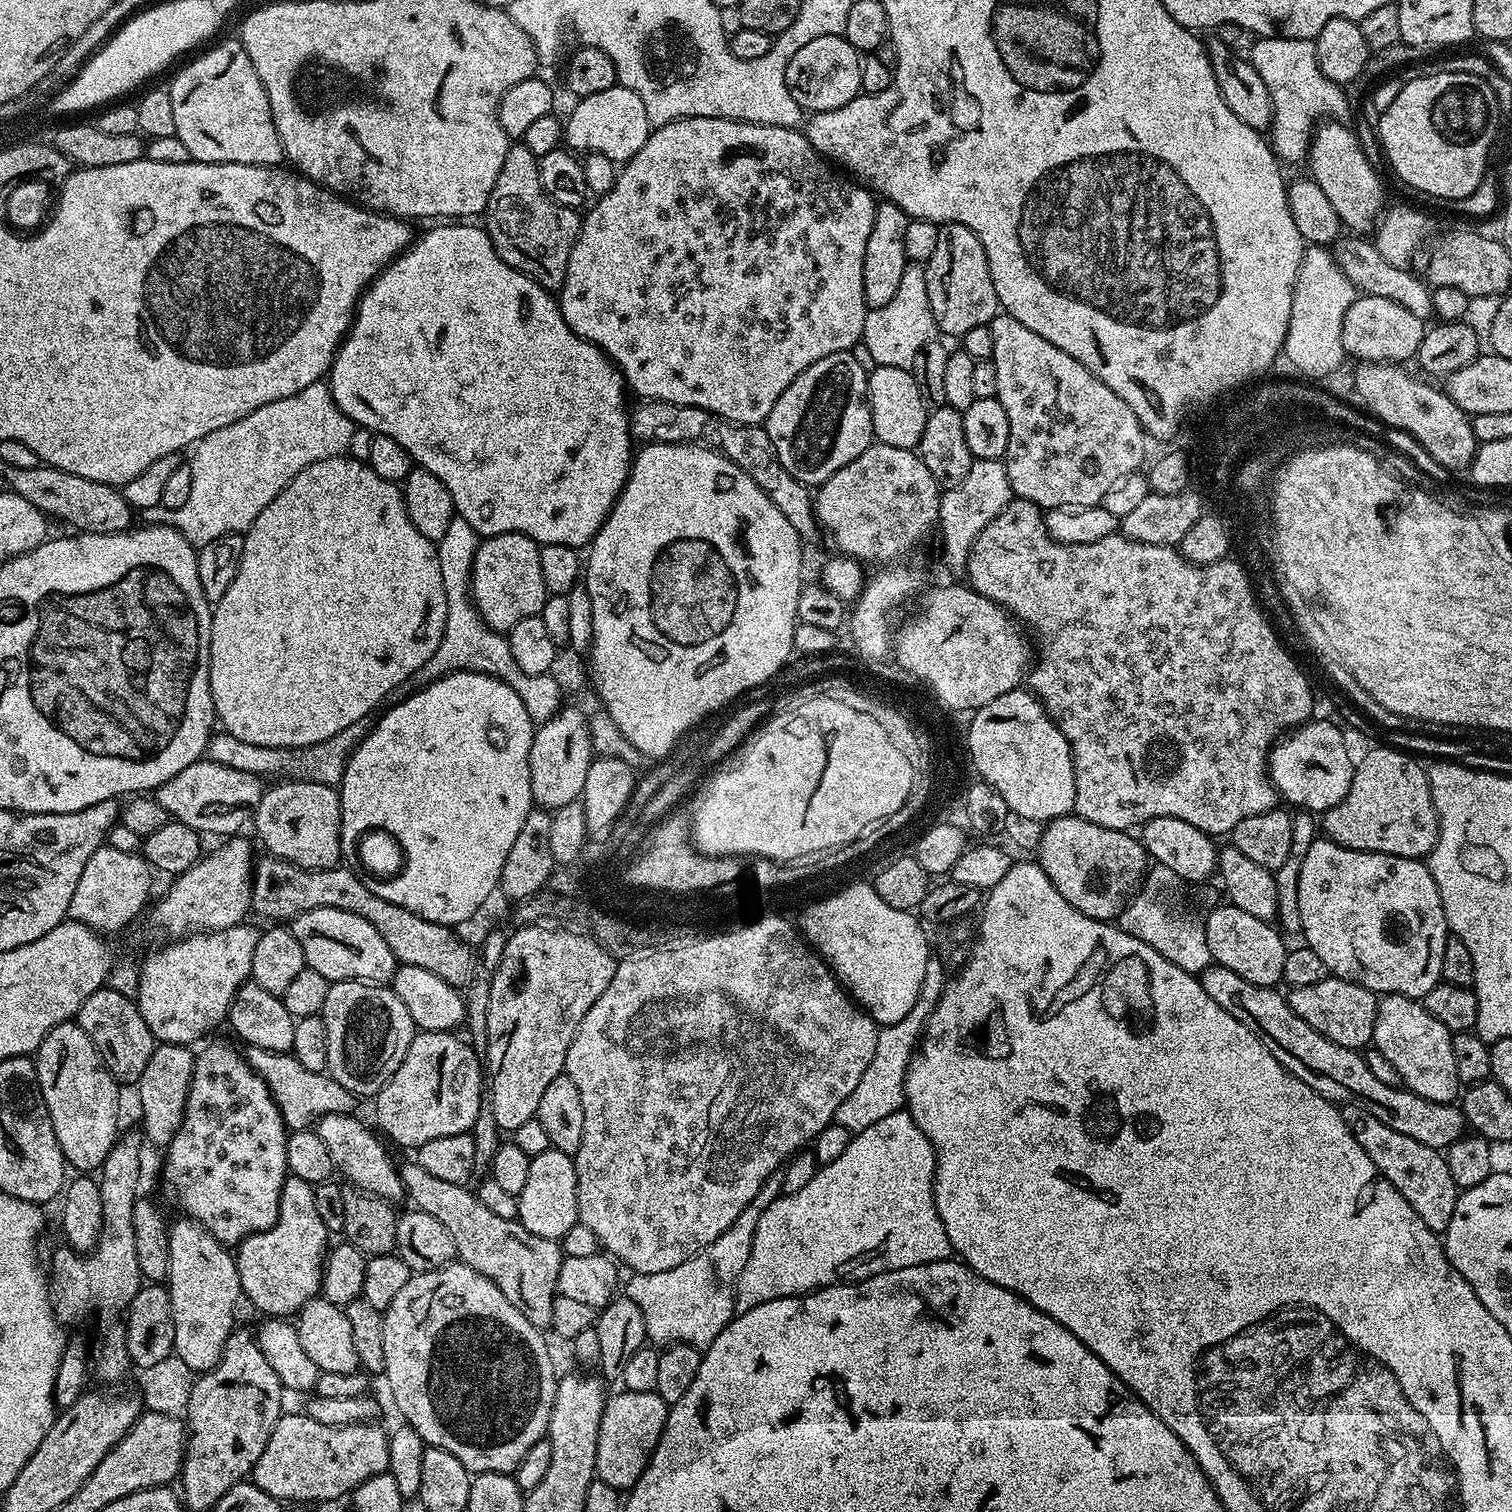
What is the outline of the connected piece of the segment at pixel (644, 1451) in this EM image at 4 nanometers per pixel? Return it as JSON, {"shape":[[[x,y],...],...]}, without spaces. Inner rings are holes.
{"shape":[[[620,1390],[617,1396],[609,1395],[604,1402],[602,1422],[598,1426],[598,1450],[596,1451],[596,1476],[606,1486],[631,1490],[642,1478],[648,1461],[660,1441],[666,1426],[670,1405],[655,1392],[629,1392]]]}

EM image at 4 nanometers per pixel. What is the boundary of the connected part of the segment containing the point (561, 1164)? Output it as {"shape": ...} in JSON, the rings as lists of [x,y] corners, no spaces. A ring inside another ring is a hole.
{"shape":[[[550,1147],[542,1154],[531,1157],[530,1171],[526,1177],[526,1186],[522,1186],[518,1202],[518,1219],[530,1234],[538,1234],[547,1240],[559,1242],[580,1219],[578,1214],[578,1178],[576,1161],[562,1154],[562,1150]]]}

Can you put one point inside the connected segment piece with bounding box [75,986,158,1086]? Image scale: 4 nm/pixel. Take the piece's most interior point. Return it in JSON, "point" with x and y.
{"point":[112,1021]}

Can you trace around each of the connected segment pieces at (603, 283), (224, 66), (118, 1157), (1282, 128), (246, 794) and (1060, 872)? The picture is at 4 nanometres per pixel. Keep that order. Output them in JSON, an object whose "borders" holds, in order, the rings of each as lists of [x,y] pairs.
{"borders":[[[[687,116],[685,120],[653,127],[642,150],[621,168],[624,169],[617,174],[612,189],[583,213],[580,233],[574,250],[570,250],[566,278],[558,289],[558,303],[566,326],[586,342],[601,348],[619,368],[625,385],[637,392],[637,397],[678,406],[698,406],[731,424],[760,426],[767,421],[770,410],[774,410],[774,402],[782,398],[786,386],[802,370],[830,354],[851,352],[861,343],[869,311],[862,290],[862,262],[874,226],[877,201],[863,184],[841,174],[816,152],[803,131],[769,124],[745,124],[742,120]]],[[[239,39],[224,40],[217,48],[201,54],[192,60],[176,77],[168,88],[174,102],[174,126],[176,137],[186,146],[189,157],[202,164],[263,164],[276,166],[285,159],[284,147],[278,138],[274,118],[270,110],[270,98],[258,78],[258,70],[250,62]]],[[[139,1131],[127,1132],[116,1137],[116,1145],[98,1169],[104,1229],[95,1248],[81,1254],[73,1248],[59,1246],[52,1252],[52,1261],[46,1264],[55,1315],[65,1325],[80,1324],[91,1316],[96,1319],[94,1376],[108,1384],[122,1379],[130,1369],[121,1313],[142,1287],[138,1253],[134,1250],[134,1202],[140,1188],[140,1151],[146,1148],[146,1141]]],[[[1265,36],[1262,42],[1256,42],[1253,46],[1250,59],[1258,74],[1264,76],[1266,90],[1270,90],[1272,99],[1270,143],[1273,152],[1284,162],[1289,160],[1290,163],[1296,164],[1300,159],[1303,161],[1308,155],[1308,146],[1312,143],[1312,134],[1318,122],[1325,118],[1344,118],[1347,114],[1348,100],[1344,97],[1345,89],[1339,84],[1330,82],[1330,78],[1322,74],[1316,57],[1316,45],[1312,40],[1287,40],[1281,36]]],[[[207,758],[195,760],[186,770],[178,770],[174,778],[155,789],[154,799],[167,810],[171,819],[190,826],[201,834],[209,832],[219,838],[231,838],[241,831],[244,823],[253,819],[258,802],[266,788],[254,773],[231,769]]],[[[1075,814],[1049,821],[1036,849],[1036,860],[1055,889],[1076,910],[1095,920],[1112,922],[1137,891],[1150,858],[1143,841],[1125,829],[1098,826]]]]}

